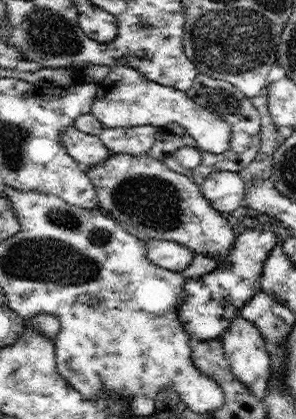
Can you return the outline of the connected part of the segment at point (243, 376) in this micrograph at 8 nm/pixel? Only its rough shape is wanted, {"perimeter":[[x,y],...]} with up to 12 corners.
{"perimeter":[[240,314],[221,336],[240,382],[264,399],[272,366],[266,339]]}

